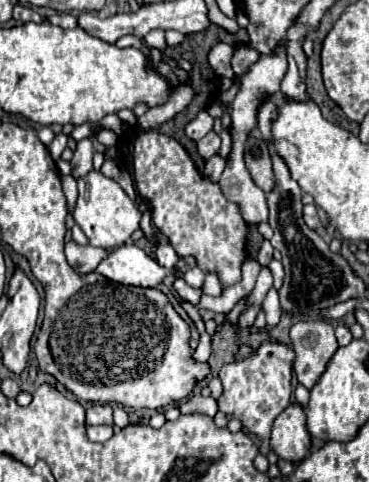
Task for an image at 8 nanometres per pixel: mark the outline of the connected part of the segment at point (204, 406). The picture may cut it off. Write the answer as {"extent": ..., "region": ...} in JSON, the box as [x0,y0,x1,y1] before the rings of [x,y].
{"extent":[179,395,217,417],"region":[[[195,395],[191,401],[179,405],[181,414],[205,413],[209,417],[215,417],[217,413],[217,402],[211,396]]]}

